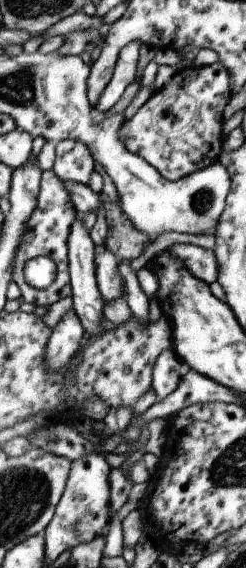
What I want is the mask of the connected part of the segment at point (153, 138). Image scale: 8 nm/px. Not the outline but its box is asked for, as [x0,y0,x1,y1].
[116,62,229,181]

